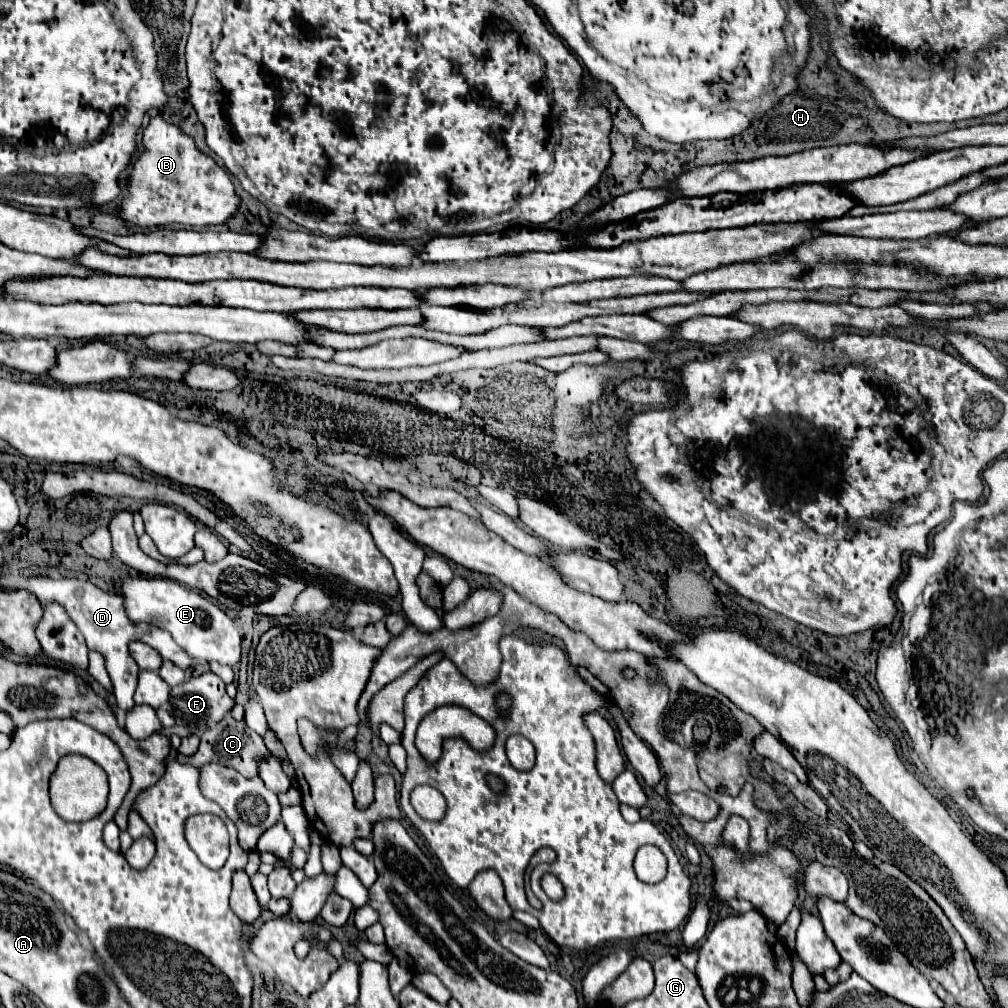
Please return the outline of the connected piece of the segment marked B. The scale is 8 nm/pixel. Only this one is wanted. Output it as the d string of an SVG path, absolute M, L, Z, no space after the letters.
M161 115L151 117L143 129L145 151L133 163L133 171L125 183L125 197L119 203L119 219L133 227L159 225L221 225L237 215L241 197L237 195L229 175L201 153L195 141L181 131L179 125L167 123Z

